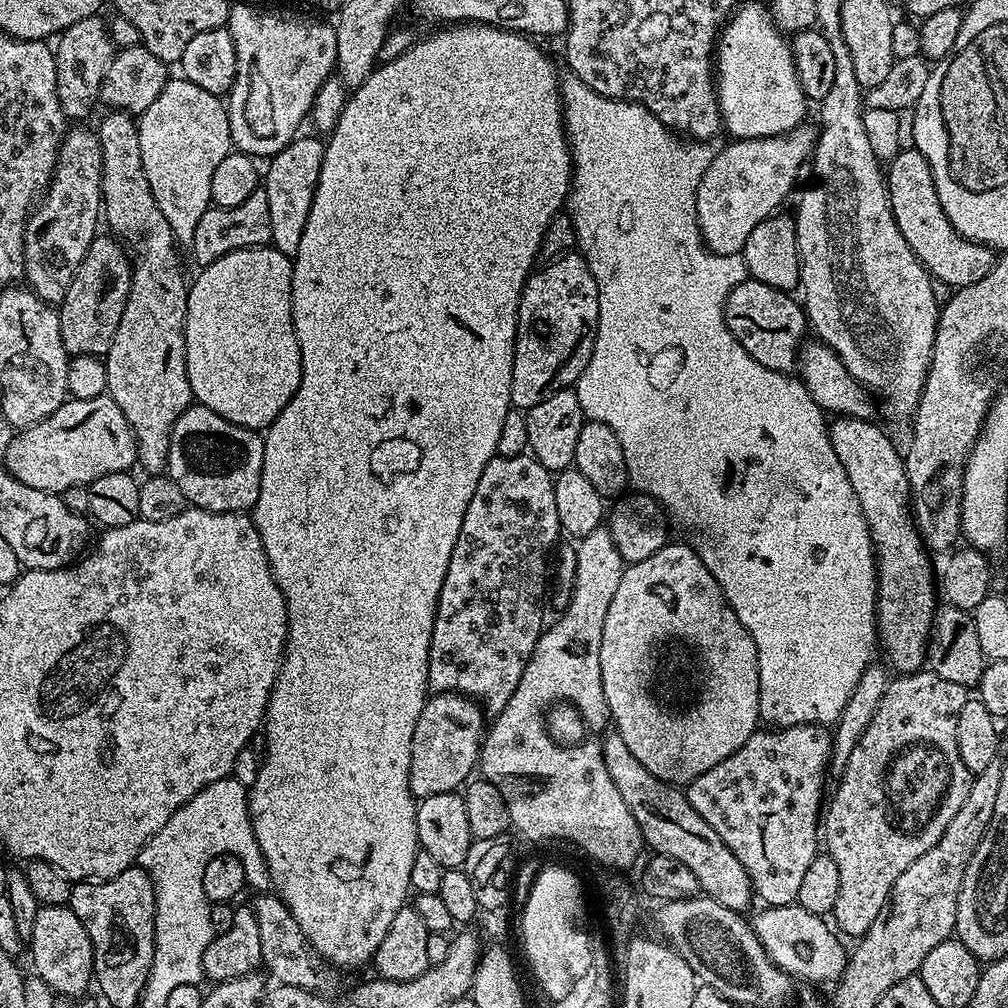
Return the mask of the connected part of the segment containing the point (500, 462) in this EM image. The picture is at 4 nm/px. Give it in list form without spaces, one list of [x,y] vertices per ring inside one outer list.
[[[531,454],[495,455],[486,466],[486,470],[482,470],[482,478],[478,478],[478,490],[474,490],[474,498],[470,498],[470,506],[466,506],[466,518],[462,518],[462,530],[458,530],[458,542],[454,542],[454,554],[450,554],[450,566],[446,570],[446,578],[442,582],[442,590],[436,607],[432,645],[428,651],[428,686],[433,693],[461,692],[464,696],[477,696],[481,700],[479,703],[485,709],[489,708],[491,711],[489,713],[497,714],[504,709],[506,702],[510,702],[510,694],[518,690],[518,682],[522,682],[522,670],[526,670],[526,662],[530,662],[530,654],[534,654],[534,646],[538,642],[540,633],[546,627],[544,604],[546,608],[546,589],[550,584],[550,557],[562,536],[558,522],[558,509],[554,507],[553,479],[553,473],[549,472],[546,466],[542,466],[542,462],[535,460]]]

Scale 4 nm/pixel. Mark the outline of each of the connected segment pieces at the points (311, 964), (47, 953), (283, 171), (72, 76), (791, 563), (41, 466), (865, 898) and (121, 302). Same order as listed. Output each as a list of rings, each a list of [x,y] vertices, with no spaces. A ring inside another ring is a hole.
[[[271,891],[253,895],[250,907],[254,918],[258,922],[258,934],[262,938],[262,954],[260,955],[263,967],[268,967],[267,975],[273,976],[276,984],[289,984],[302,987],[306,991],[328,994],[336,984],[337,973],[333,965],[321,960],[320,956],[312,949],[312,944],[302,934],[298,922],[294,922],[294,914],[280,901],[279,896]]]
[[[45,904],[38,910],[38,918],[34,918],[34,930],[30,941],[30,952],[32,948],[32,964],[40,975],[44,984],[49,984],[56,991],[55,995],[60,998],[80,998],[84,992],[94,984],[94,973],[92,971],[92,943],[90,934],[82,922],[78,922],[78,914],[74,910],[62,904]]]
[[[297,135],[277,156],[267,161],[268,172],[263,173],[262,186],[266,190],[266,202],[270,202],[271,247],[285,252],[289,258],[295,257],[302,242],[302,230],[306,230],[306,218],[314,202],[314,190],[322,170],[325,141],[312,136]]]
[[[99,15],[82,18],[82,22],[74,22],[74,26],[65,28],[59,33],[54,44],[56,69],[58,70],[58,102],[62,106],[65,117],[88,116],[92,107],[100,100],[102,78],[106,78],[106,70],[114,55],[114,43],[109,32],[109,25],[100,21]]]
[[[565,76],[560,80],[560,94],[564,105],[564,130],[568,133],[568,147],[572,150],[572,186],[566,201],[566,214],[574,226],[579,255],[584,257],[586,266],[590,266],[590,274],[594,274],[598,286],[594,350],[590,362],[586,362],[586,370],[582,370],[574,385],[578,402],[582,402],[585,421],[602,422],[618,434],[631,487],[637,493],[653,496],[663,506],[669,521],[680,527],[684,535],[681,537],[691,544],[698,558],[702,558],[706,570],[714,574],[714,582],[722,586],[722,594],[726,594],[726,602],[730,602],[734,614],[738,614],[738,622],[742,622],[750,638],[754,638],[758,650],[761,721],[776,728],[789,728],[795,724],[835,725],[854,686],[858,686],[862,674],[873,663],[872,651],[878,648],[876,549],[872,546],[872,535],[862,514],[862,506],[858,506],[854,486],[850,486],[850,478],[846,478],[846,470],[842,462],[838,462],[834,446],[830,446],[829,421],[824,409],[814,402],[803,380],[793,378],[787,372],[770,370],[762,366],[762,362],[754,362],[726,326],[724,303],[734,286],[749,279],[748,264],[743,255],[714,254],[705,248],[696,217],[698,182],[706,174],[712,159],[720,153],[721,141],[716,138],[681,138],[653,112],[646,110],[644,104],[606,98],[590,90],[590,86],[576,76]]]
[[[107,394],[81,400],[69,398],[62,406],[58,406],[58,410],[54,410],[54,414],[50,414],[50,418],[17,431],[15,435],[4,452],[3,467],[11,476],[18,478],[18,482],[34,486],[34,490],[62,494],[70,490],[70,486],[93,484],[98,478],[102,478],[102,474],[127,472],[133,467],[131,464],[137,463],[136,439],[126,422],[126,414],[118,410],[118,402],[114,402]]]
[[[917,670],[897,675],[889,683],[886,694],[882,694],[882,702],[878,702],[878,710],[874,710],[874,718],[870,718],[870,726],[866,726],[858,746],[854,746],[854,751],[839,775],[841,776],[840,786],[833,798],[831,795],[827,801],[826,811],[822,816],[822,844],[823,847],[824,844],[828,847],[825,848],[827,855],[832,856],[838,865],[838,902],[834,902],[830,916],[832,920],[836,919],[835,927],[845,937],[859,938],[866,935],[870,926],[874,926],[874,918],[878,918],[882,906],[888,901],[888,893],[892,891],[898,874],[902,874],[902,870],[906,870],[906,866],[910,866],[914,858],[922,858],[926,850],[934,847],[938,838],[942,838],[946,826],[950,826],[950,818],[954,818],[962,802],[966,802],[966,794],[970,794],[974,774],[966,770],[966,762],[962,762],[962,754],[958,754],[958,710],[962,710],[962,706],[968,699],[970,699],[969,693],[962,686],[958,686],[958,682],[946,682],[946,678],[938,678],[938,674],[933,672]]]
[[[104,234],[92,239],[86,258],[82,258],[82,266],[78,266],[74,274],[74,282],[70,282],[70,290],[66,290],[66,298],[58,306],[62,342],[69,357],[107,357],[118,322],[122,322],[126,298],[132,289],[133,261],[125,245],[119,239],[111,239],[107,240]]]

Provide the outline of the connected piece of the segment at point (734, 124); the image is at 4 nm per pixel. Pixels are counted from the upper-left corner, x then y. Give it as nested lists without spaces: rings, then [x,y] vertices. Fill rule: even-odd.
[[[741,3],[724,25],[714,53],[714,83],[722,128],[725,133],[729,132],[729,137],[753,140],[781,136],[784,132],[793,132],[805,123],[807,116],[804,115],[808,112],[810,101],[798,82],[791,43],[786,39],[785,33],[776,27],[772,13],[763,3]]]

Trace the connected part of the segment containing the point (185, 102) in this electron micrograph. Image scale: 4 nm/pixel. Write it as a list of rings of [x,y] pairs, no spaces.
[[[183,78],[169,79],[167,86],[146,106],[144,112],[139,113],[138,146],[142,146],[142,166],[146,170],[146,178],[150,182],[150,190],[154,194],[154,202],[158,202],[158,210],[162,210],[162,218],[170,222],[172,235],[180,246],[191,245],[194,238],[194,226],[206,214],[208,208],[213,207],[210,198],[210,182],[214,178],[214,170],[226,158],[228,152],[233,151],[230,122],[225,101],[221,97],[202,90],[202,86],[194,86],[194,82]]]

